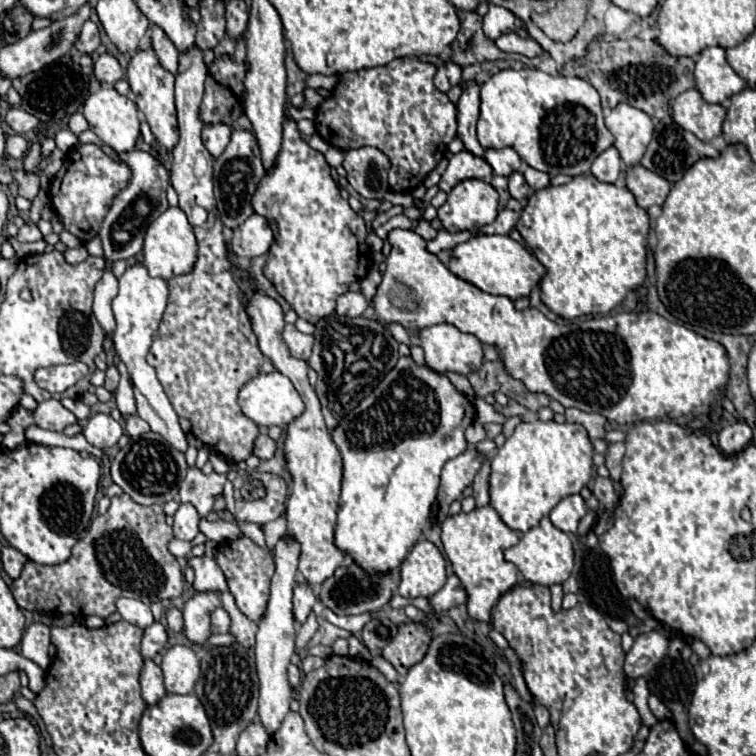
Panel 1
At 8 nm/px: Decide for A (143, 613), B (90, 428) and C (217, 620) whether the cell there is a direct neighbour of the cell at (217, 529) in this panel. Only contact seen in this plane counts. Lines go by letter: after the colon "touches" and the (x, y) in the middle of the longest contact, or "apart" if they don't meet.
A: apart
B: apart
C: apart

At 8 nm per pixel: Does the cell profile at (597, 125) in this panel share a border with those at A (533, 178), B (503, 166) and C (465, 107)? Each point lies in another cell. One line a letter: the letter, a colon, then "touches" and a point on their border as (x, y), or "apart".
A: touches (540, 170)
B: touches (506, 147)
C: touches (477, 120)

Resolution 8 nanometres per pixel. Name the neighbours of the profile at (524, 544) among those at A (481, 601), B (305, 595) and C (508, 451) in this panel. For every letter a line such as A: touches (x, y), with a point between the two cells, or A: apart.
A: touches (509, 561)
B: apart
C: touches (534, 526)

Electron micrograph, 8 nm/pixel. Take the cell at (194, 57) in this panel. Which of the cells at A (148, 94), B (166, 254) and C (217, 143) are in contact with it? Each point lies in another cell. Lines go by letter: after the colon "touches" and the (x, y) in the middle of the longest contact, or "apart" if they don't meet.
A: touches (175, 114)
B: touches (183, 211)
C: touches (204, 144)

